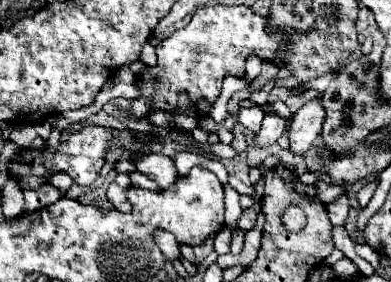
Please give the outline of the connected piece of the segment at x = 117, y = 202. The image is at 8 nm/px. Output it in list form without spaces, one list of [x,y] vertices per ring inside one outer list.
[[[110,183],[110,185],[108,185],[106,197],[108,197],[108,201],[110,201],[118,211],[122,211],[122,213],[130,213],[130,211],[132,211],[132,205],[130,205],[130,201],[128,201],[128,197],[126,197],[126,189],[118,187],[116,183]]]

